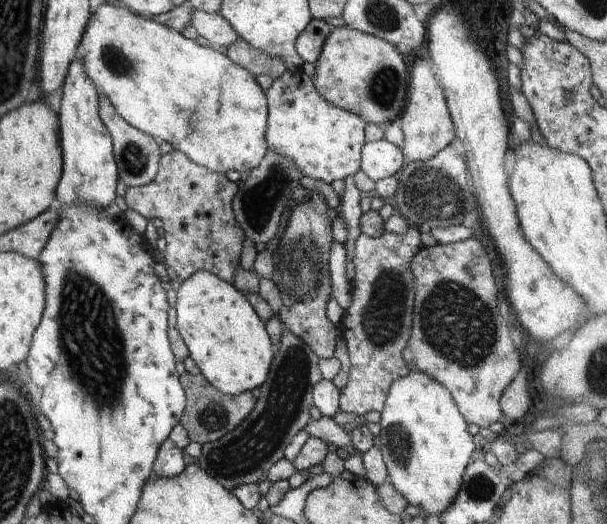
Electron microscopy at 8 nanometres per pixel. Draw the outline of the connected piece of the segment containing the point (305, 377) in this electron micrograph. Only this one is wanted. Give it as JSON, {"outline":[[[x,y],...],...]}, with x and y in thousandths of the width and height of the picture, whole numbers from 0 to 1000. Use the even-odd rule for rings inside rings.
{"outline":[[[470,628],[414,790],[367,836],[333,849],[331,870],[320,880],[379,937],[397,926],[427,924],[450,885],[468,872],[473,849],[512,800],[514,744],[530,723],[526,685],[502,651]]]}

